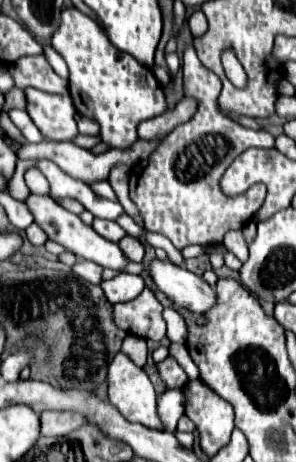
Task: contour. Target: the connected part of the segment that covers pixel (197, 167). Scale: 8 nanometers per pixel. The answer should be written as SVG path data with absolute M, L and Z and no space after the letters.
M192 46L184 52L184 92L200 102L196 114L186 124L176 126L148 156L148 164L142 174L130 182L130 200L138 206L144 226L150 232L164 234L170 242L182 250L190 244L222 244L224 234L240 230L250 222L266 198L266 186L258 183L238 196L226 196L220 190L220 178L224 170L248 148L274 148L274 136L264 130L244 128L226 118L218 108L220 78L202 66Z

